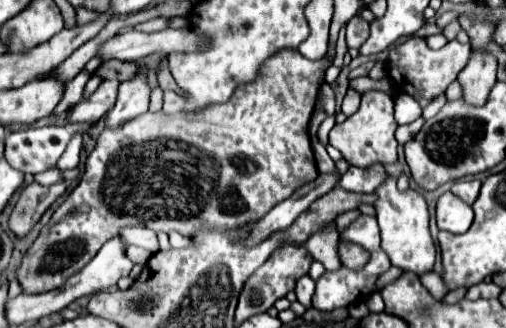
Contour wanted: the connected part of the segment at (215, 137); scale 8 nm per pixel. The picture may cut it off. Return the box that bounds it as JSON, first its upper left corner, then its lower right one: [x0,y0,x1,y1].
[17,49,331,293]

